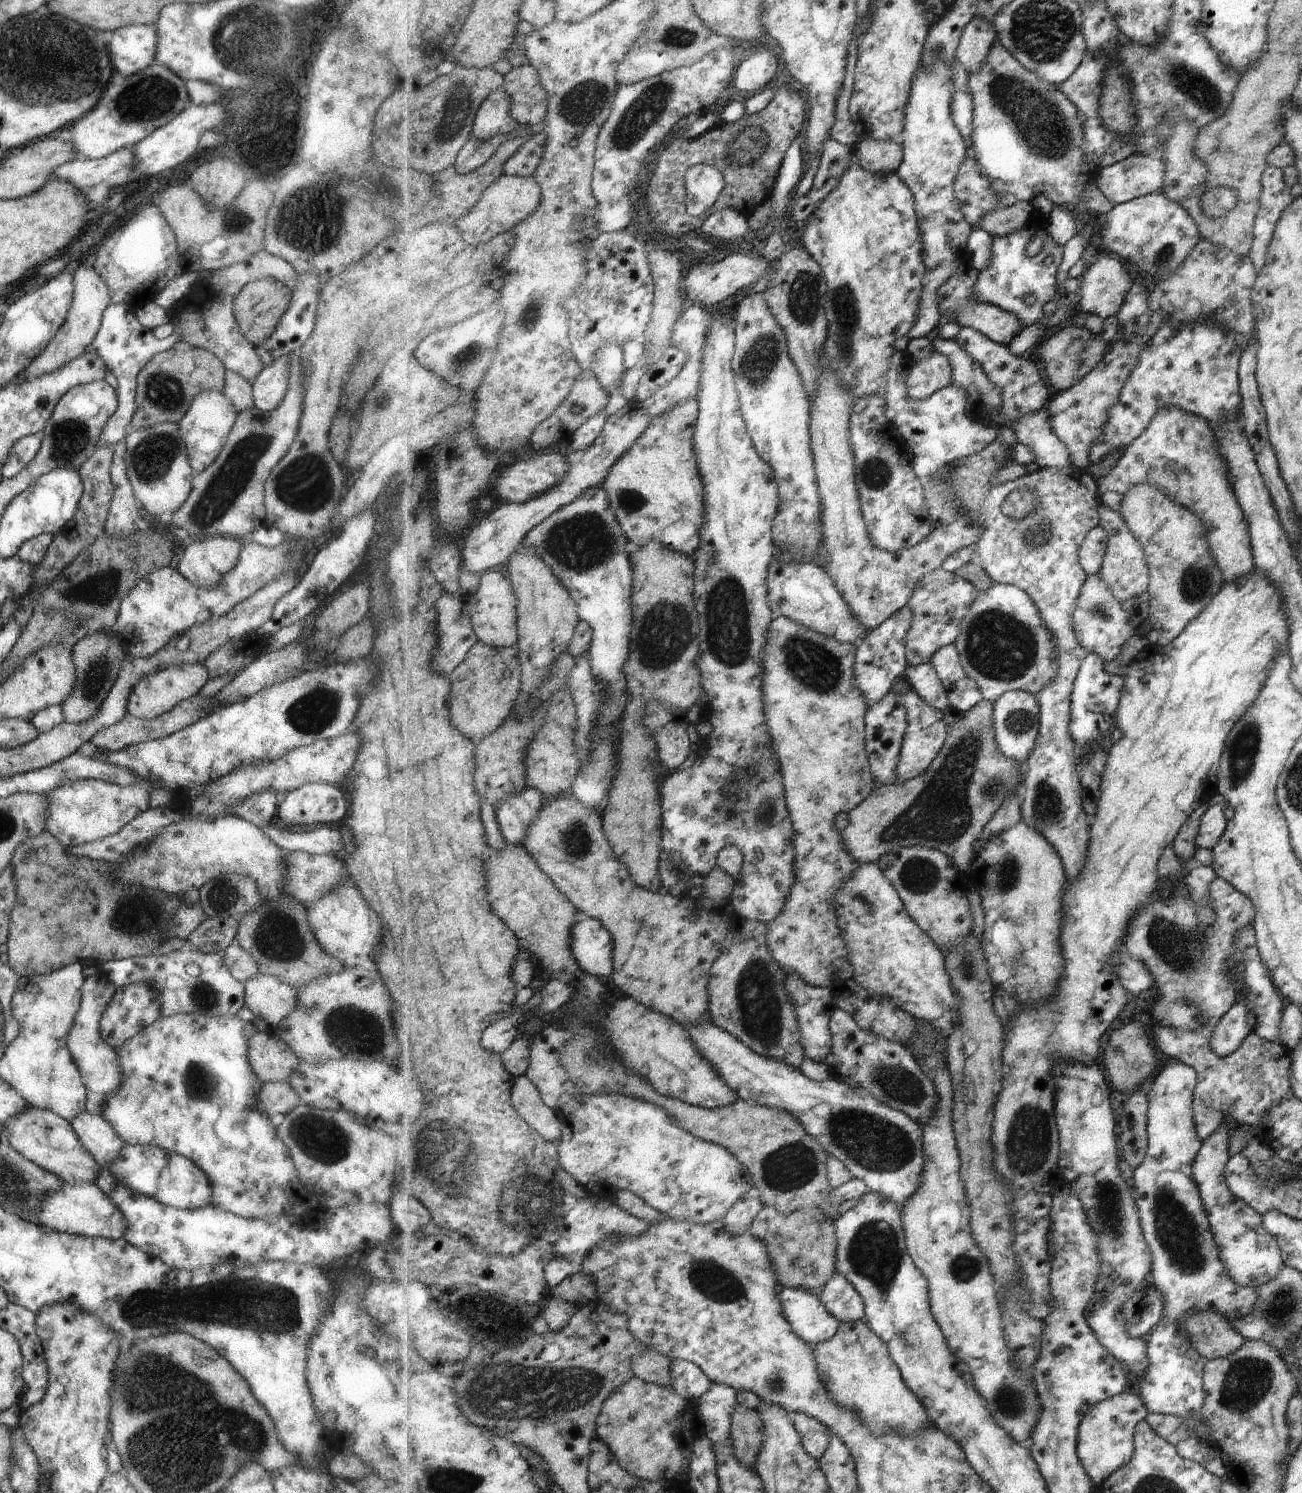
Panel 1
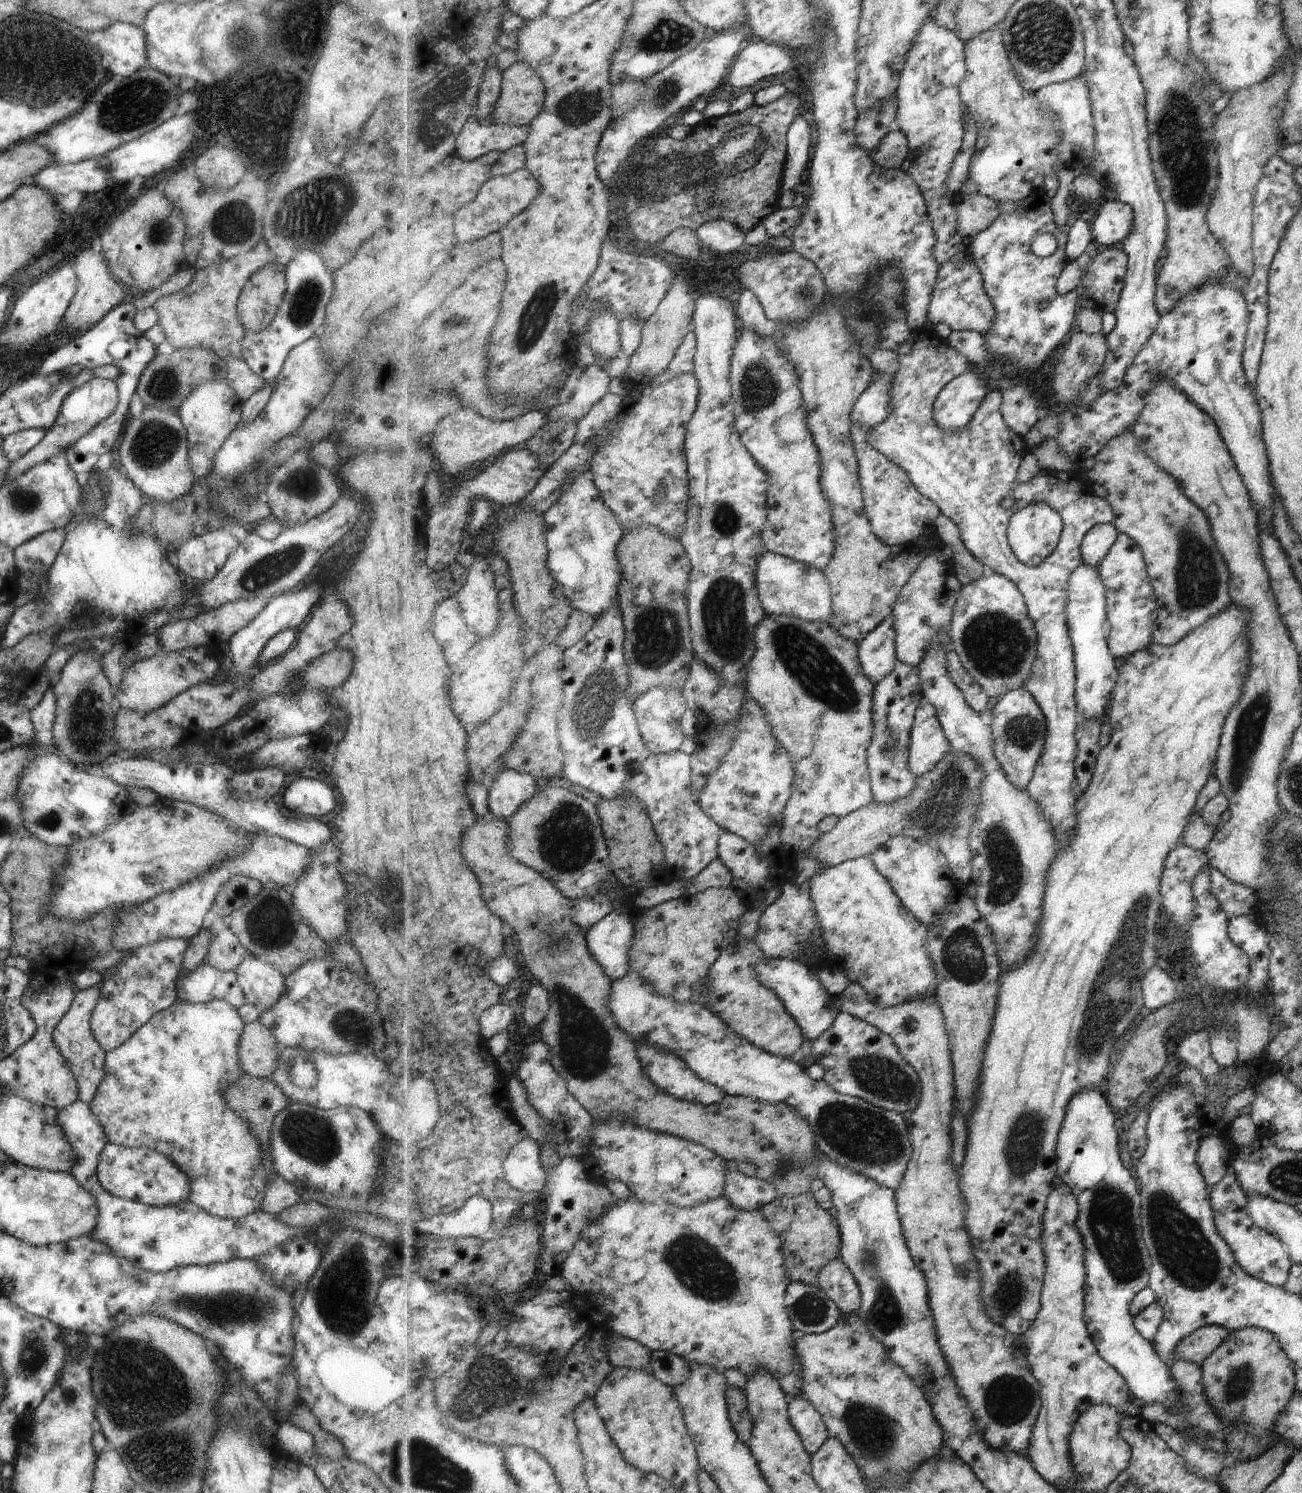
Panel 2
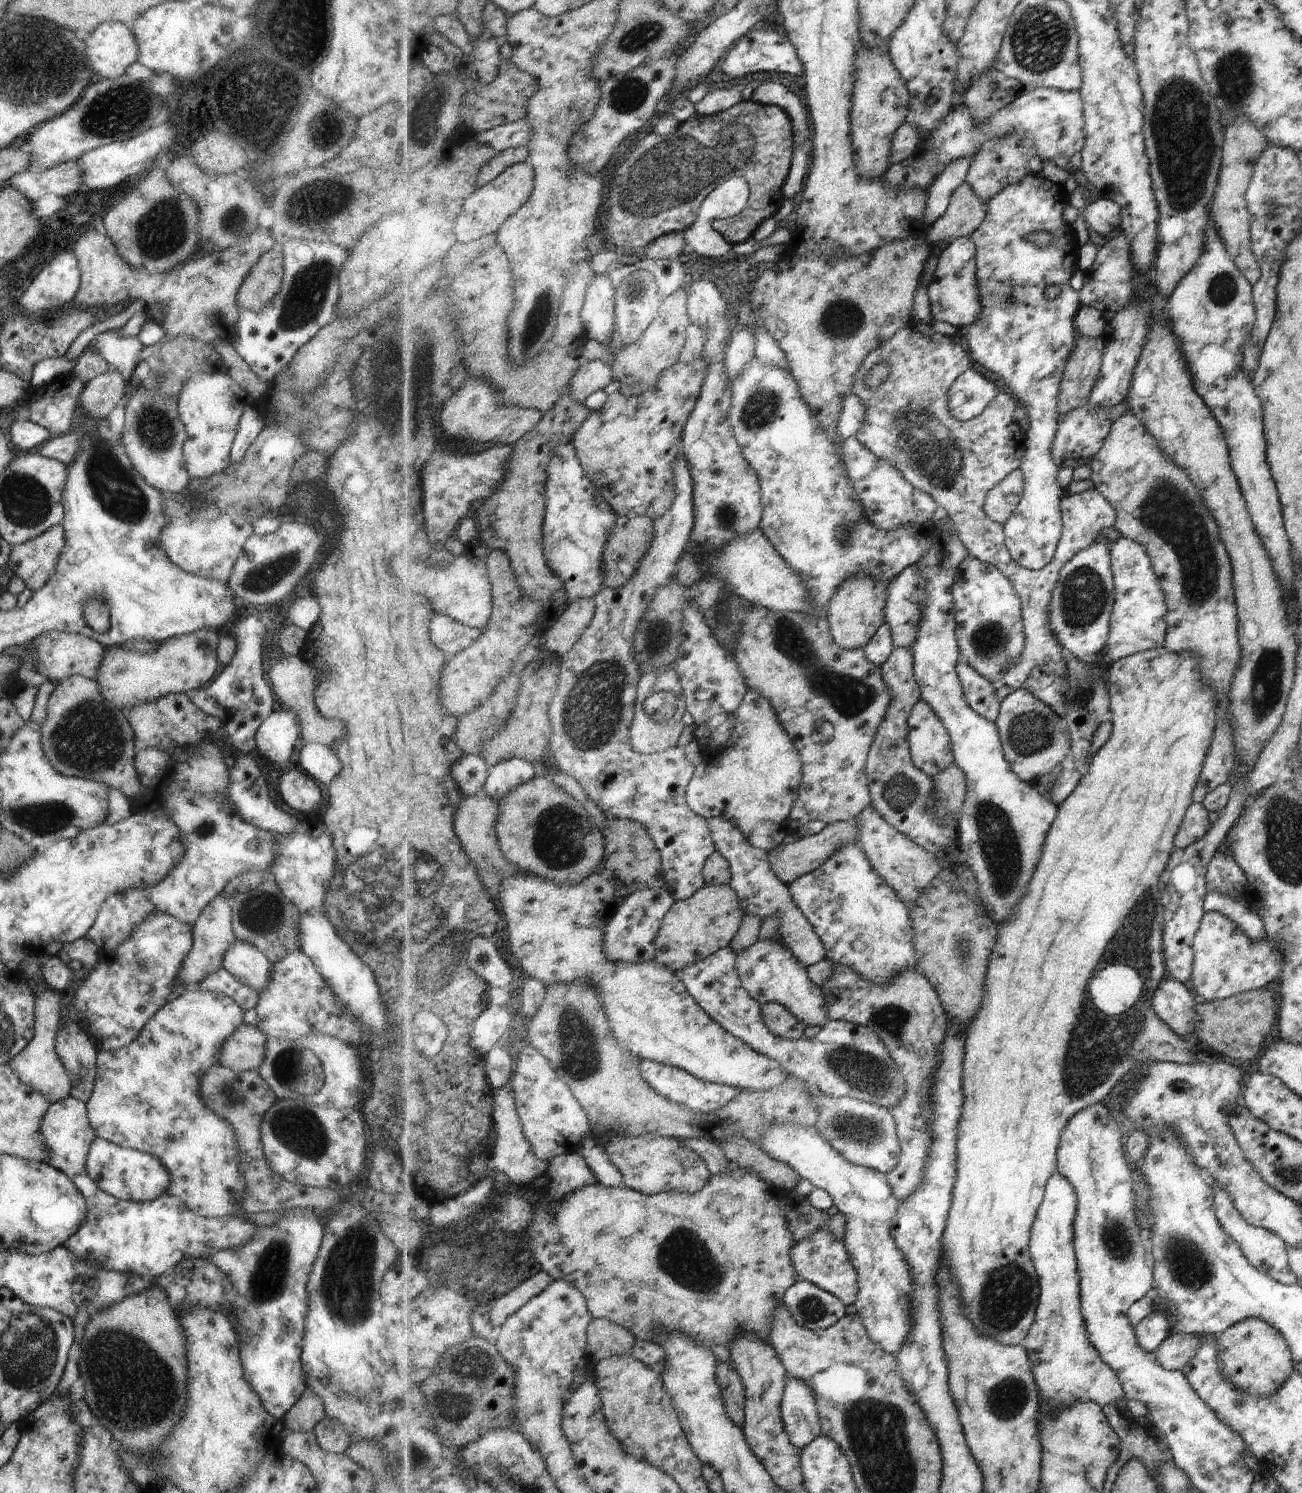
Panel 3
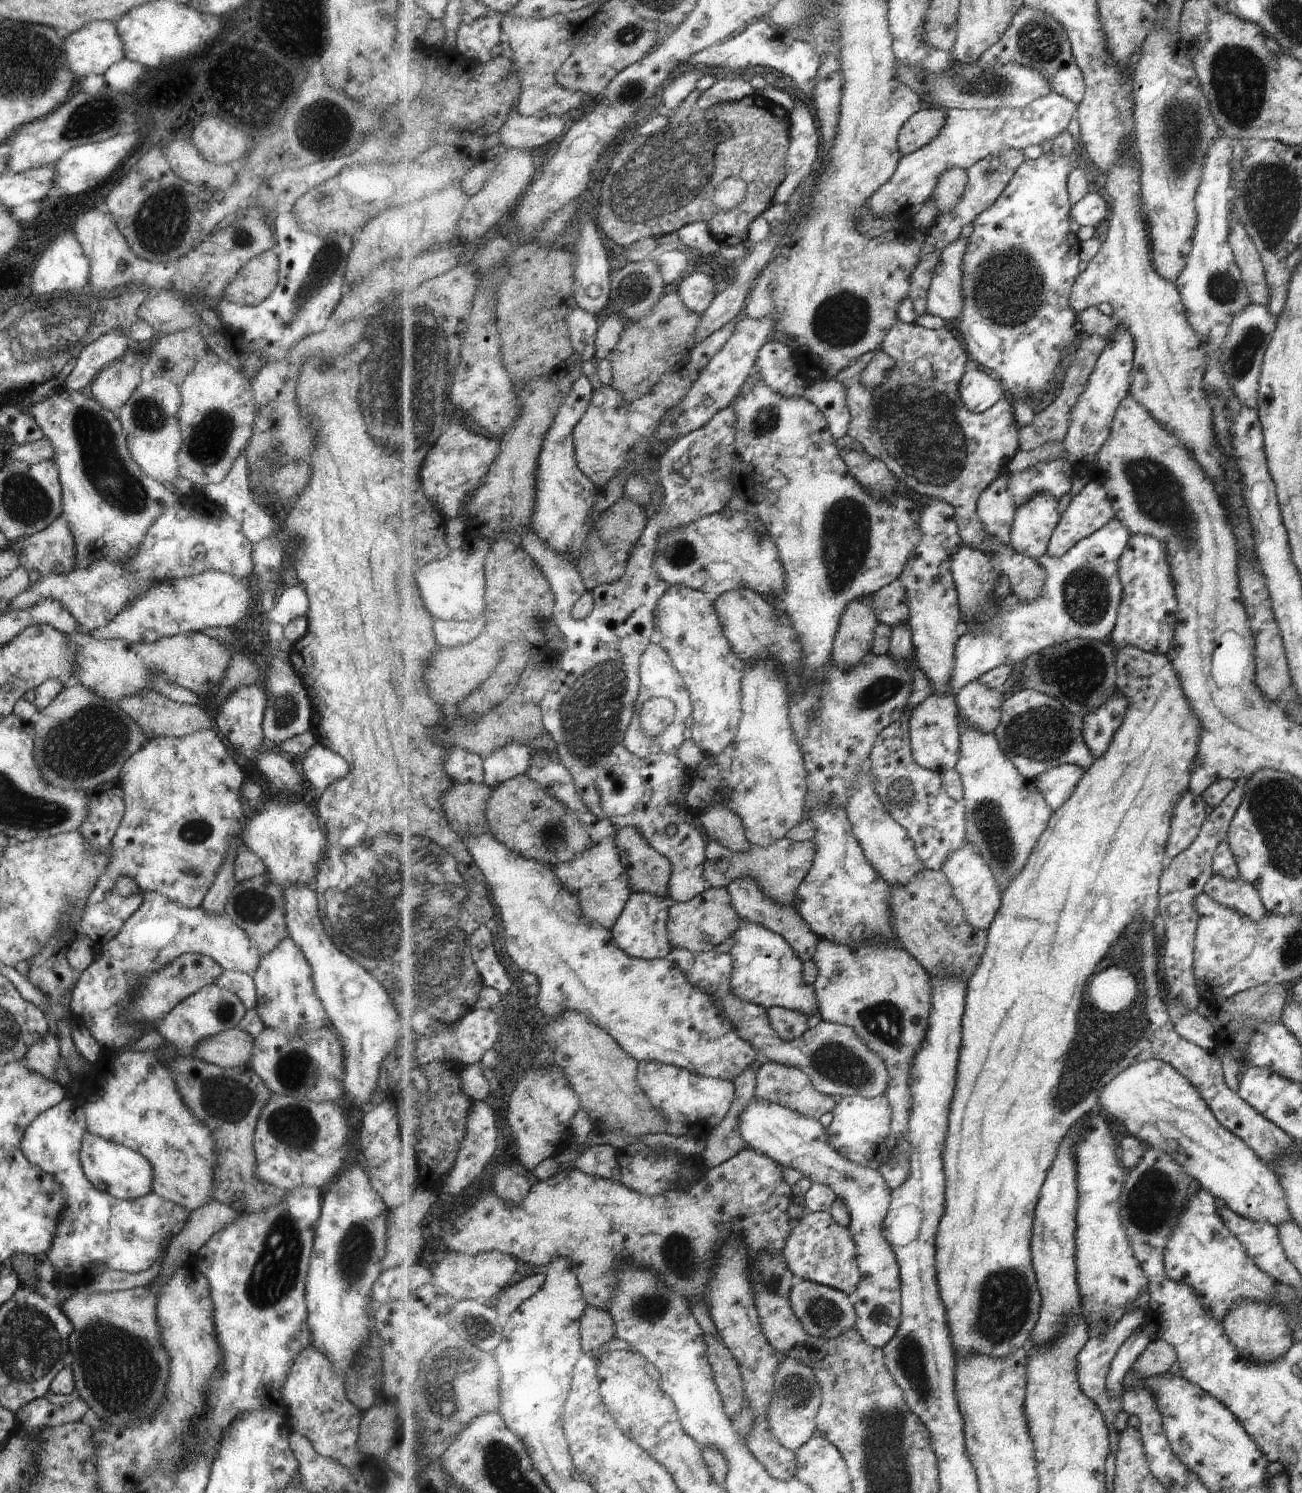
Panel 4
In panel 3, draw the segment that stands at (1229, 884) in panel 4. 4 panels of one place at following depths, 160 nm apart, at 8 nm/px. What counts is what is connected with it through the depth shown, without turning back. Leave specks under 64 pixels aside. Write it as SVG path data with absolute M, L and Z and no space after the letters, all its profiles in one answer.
M1213 890L1206 891L1207 894L1205 894L1202 903L1204 912L1215 910L1225 918L1229 918L1249 940L1253 940L1253 942L1263 940L1265 937L1263 920L1255 910L1244 903L1242 896L1221 894L1221 892Z

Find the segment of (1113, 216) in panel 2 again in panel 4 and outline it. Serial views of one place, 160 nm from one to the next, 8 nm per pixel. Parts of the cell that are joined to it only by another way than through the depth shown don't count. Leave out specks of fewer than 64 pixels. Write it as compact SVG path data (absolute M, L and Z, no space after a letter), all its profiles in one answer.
M1091 192L1083 200L1072 206L1070 216L1079 226L1097 228L1103 220L1108 219L1110 203L1102 194Z

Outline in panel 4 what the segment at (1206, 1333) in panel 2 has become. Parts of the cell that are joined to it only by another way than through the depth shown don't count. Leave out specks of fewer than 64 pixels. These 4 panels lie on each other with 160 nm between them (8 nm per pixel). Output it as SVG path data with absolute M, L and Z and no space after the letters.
M1155 1338L1137 1358L1132 1373L1137 1378L1151 1378L1172 1372L1177 1365L1177 1352L1165 1340Z

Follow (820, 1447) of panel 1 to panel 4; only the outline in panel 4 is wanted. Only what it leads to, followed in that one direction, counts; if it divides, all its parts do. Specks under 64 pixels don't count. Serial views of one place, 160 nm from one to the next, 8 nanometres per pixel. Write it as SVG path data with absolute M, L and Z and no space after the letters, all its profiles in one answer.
M781 1358L779 1372L775 1376L775 1392L771 1396L771 1406L767 1410L767 1420L773 1436L785 1448L797 1452L818 1435L817 1414L822 1406L823 1392L817 1383L812 1368L795 1358Z

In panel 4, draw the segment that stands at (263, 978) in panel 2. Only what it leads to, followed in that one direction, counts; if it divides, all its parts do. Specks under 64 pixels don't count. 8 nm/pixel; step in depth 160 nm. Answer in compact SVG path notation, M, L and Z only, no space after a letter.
M147 892L140 898L139 907L123 922L119 933L101 945L97 958L78 974L69 996L69 1013L73 1017L70 1024L84 1024L105 1052L116 1052L141 1038L139 1027L125 1022L119 1012L129 1004L131 992L149 972L157 972L177 956L197 953L211 958L222 970L253 974L261 955L247 934L223 913L205 912L201 906L183 908L157 892Z

